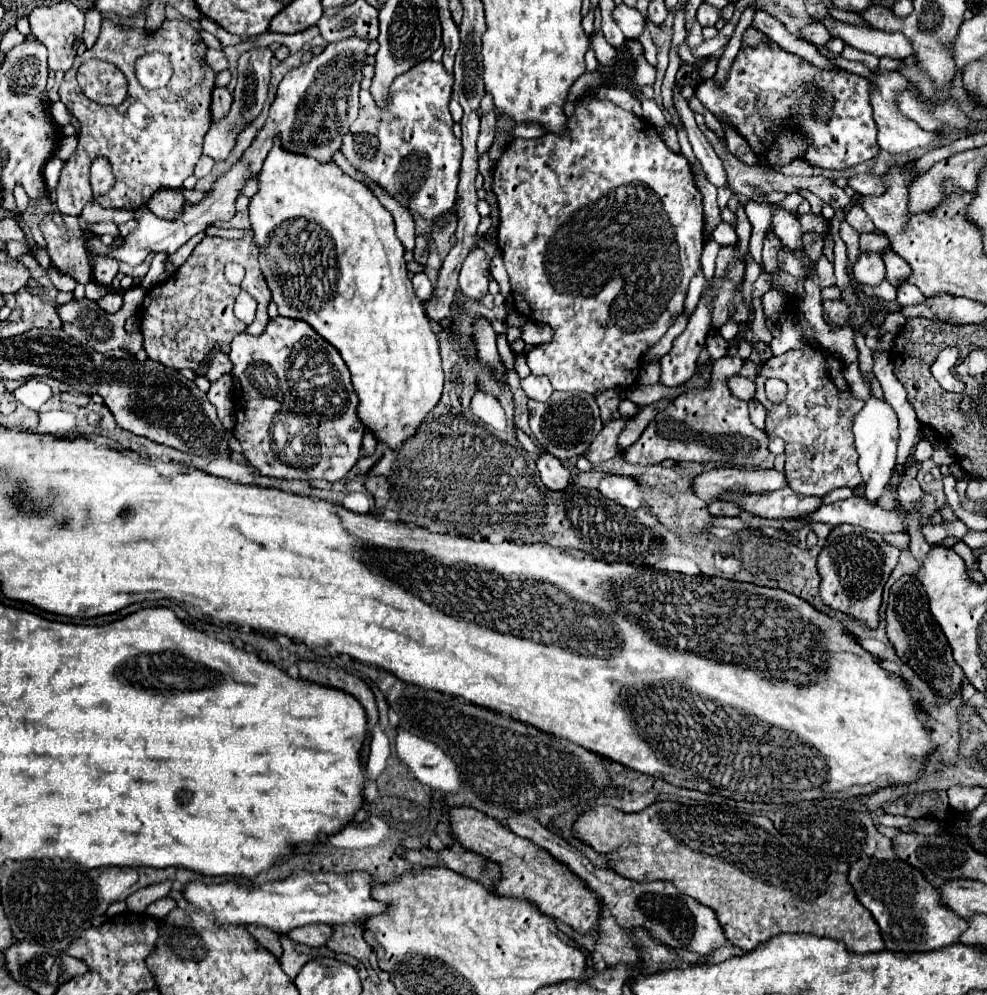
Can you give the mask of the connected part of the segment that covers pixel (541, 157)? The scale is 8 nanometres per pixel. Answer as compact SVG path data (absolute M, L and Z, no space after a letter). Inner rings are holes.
M585 94L575 106L573 116L569 116L565 134L559 136L549 132L537 140L515 138L509 142L509 146L505 148L503 156L497 160L493 170L493 192L497 196L497 206L499 206L497 244L503 252L505 268L511 280L511 304L525 318L531 318L535 322L541 322L553 328L551 342L537 344L527 354L527 366L531 368L531 374L547 376L555 390L565 390L565 392L581 390L597 396L609 388L619 388L619 390L629 388L637 378L637 374L631 374L631 372L639 368L641 364L639 358L655 342L663 338L669 324L673 324L673 320L681 314L689 280L701 268L699 258L703 252L703 224L705 224L703 202L701 202L703 198L695 188L693 174L687 160L665 146L657 128L651 122L637 118L635 114L613 104L611 100L597 100L593 94Z

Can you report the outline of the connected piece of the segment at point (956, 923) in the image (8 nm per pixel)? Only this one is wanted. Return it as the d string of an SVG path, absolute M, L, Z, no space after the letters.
M871 858L857 860L849 870L849 884L853 886L857 900L871 912L875 918L885 950L891 952L931 952L945 946L957 944L959 936L967 930L967 920L961 920L957 914L949 912L941 904L939 892L931 886L919 870L901 862L901 860L877 860Z

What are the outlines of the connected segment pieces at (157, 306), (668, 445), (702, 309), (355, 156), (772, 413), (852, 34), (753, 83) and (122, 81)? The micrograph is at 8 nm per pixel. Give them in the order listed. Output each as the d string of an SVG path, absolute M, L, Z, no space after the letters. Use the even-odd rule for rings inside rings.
M205 236L173 276L153 286L147 292L139 314L143 348L149 360L157 360L163 366L175 370L199 370L215 350L227 354L235 334L263 334L269 322L267 306L271 302L271 292L259 268L257 254L259 246L255 244L253 236L245 236L243 240L223 240ZM227 262L239 262L245 266L245 278L239 286L229 284L225 280L223 268ZM241 288L257 300L257 316L249 326L233 314L233 302Z
M723 356L721 360L713 362L713 370L711 370L711 390L689 390L681 396L677 396L673 400L673 404L669 404L661 414L657 414L649 426L645 428L645 432L641 434L641 438L637 440L637 444L629 446L623 452L623 458L631 464L641 464L641 466L649 466L649 464L661 464L663 460L675 460L675 462L725 462L725 464L739 464L739 466L759 466L767 454L767 434L763 430L757 430L751 420L749 420L749 410L747 410L747 402L731 396L727 384L727 378L737 376L739 370L743 366L743 360L739 356Z
M709 282L709 292L697 304L697 310L689 318L685 332L675 340L669 354L659 358L661 362L661 380L659 384L675 388L685 384L697 370L697 356L703 348L707 332L711 328L711 304L713 300L713 282Z
M425 60L399 76L391 88L389 108L377 108L369 90L361 90L361 108L357 120L351 124L343 140L343 156L361 172L365 172L373 182L381 184L401 206L413 210L425 218L437 218L453 208L457 176L461 166L461 140L453 134L453 120L449 114L449 100L453 92L453 74L445 72L441 62Z
M807 344L801 350L787 350L781 356L765 360L755 380L755 400L767 410L765 430L777 434L785 442L785 478L789 488L797 494L823 498L835 488L857 488L861 484L851 426L863 408L863 400L853 398L843 378L843 368L843 362L833 354ZM769 378L779 378L787 384L787 396L781 404L765 400L765 380Z
M813 18L813 22L821 22L831 38L841 38L847 46L853 46L861 52L869 52L875 56L889 58L909 58L915 54L911 40L901 32L881 32L859 24L847 24L829 18Z
M759 42L757 46L743 48L735 56L729 76L725 78L721 88L715 82L715 78L707 78L697 84L695 96L709 112L721 116L721 122L727 122L731 128L735 128L749 142L751 150L759 158L767 152L767 146L771 148L771 144L777 140L779 130L785 128L799 132L809 142L809 148L803 154L803 158L811 166L821 166L827 170L845 170L875 158L879 152L877 128L873 124L873 112L869 108L869 80L841 68L835 70L817 68L811 62L803 60L801 56L785 52L775 42L773 44Z
M87 60L77 70L77 80L85 96L99 104L121 104L127 98L127 78L109 62Z

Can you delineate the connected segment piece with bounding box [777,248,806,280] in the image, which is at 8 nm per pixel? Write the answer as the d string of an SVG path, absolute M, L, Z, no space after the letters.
M782 248L777 255L779 268L783 271L790 273L792 276L798 279L804 279L806 276L806 269L791 252L786 248Z

